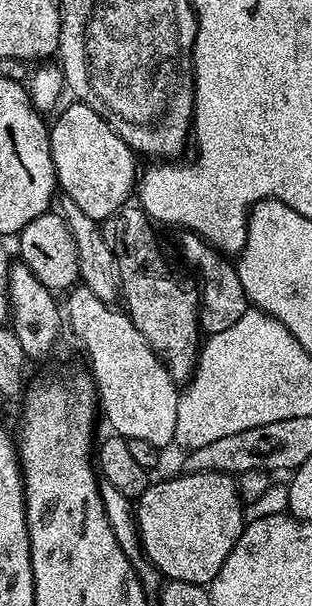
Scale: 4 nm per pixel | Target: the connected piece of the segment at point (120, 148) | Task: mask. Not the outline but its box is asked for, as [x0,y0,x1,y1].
[49,102,139,221]

